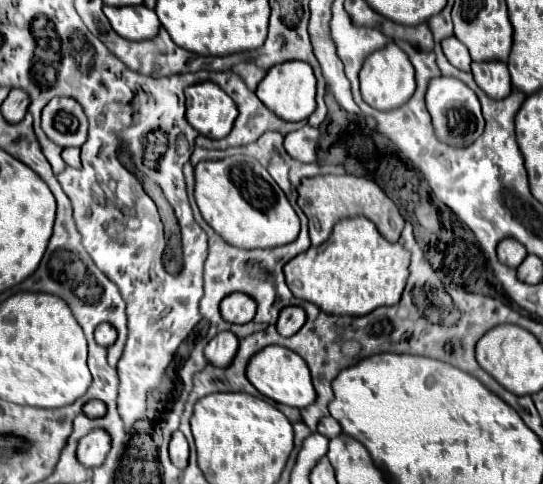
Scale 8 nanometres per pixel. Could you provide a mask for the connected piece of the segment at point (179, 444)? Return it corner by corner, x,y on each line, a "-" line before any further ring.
175,431
173,437
171,437
171,443
169,443
169,455
171,455
171,461
177,465
177,467
185,467
187,465
187,459
189,459
189,447
187,447
187,439
181,431

